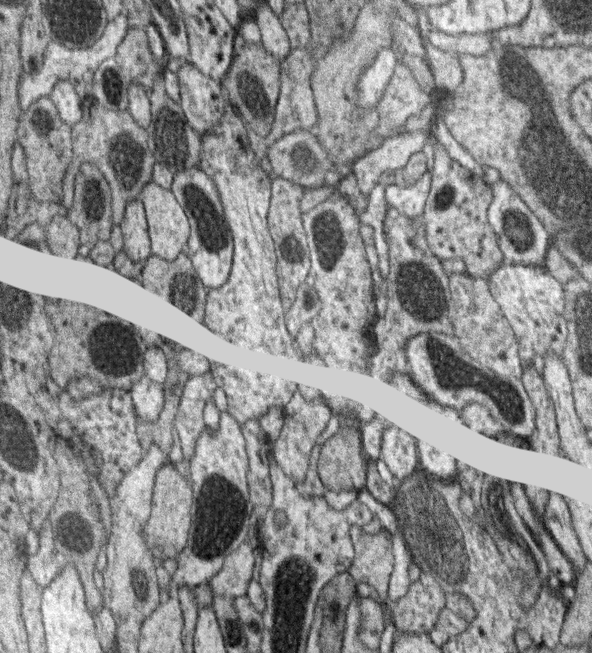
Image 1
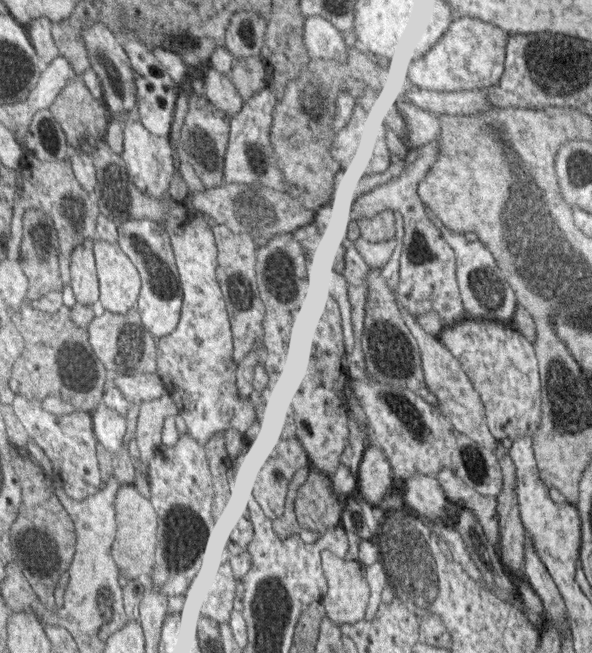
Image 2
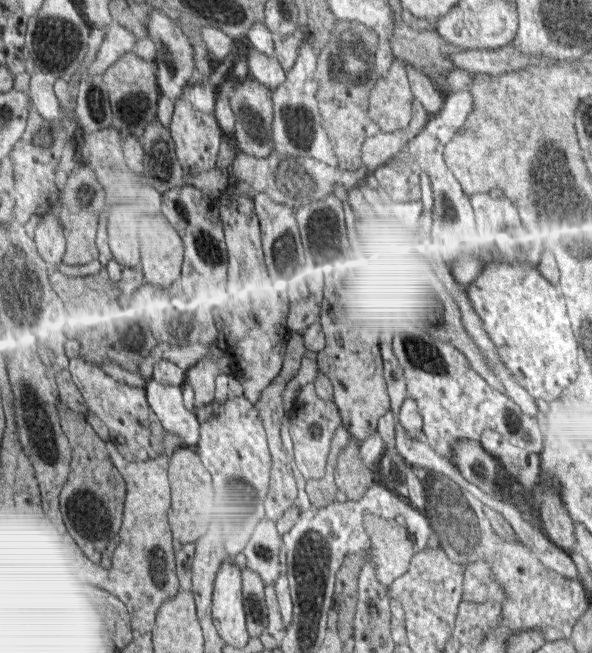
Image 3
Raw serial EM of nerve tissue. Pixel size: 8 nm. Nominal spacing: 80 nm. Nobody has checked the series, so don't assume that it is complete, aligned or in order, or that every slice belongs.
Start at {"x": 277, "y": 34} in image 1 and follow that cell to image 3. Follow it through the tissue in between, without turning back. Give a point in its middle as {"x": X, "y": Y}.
{"x": 266, "y": 69}

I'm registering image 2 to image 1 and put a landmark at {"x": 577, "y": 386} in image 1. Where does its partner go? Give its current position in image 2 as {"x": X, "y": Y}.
{"x": 543, "y": 448}

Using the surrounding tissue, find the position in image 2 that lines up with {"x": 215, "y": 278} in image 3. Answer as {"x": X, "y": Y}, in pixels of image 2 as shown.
{"x": 173, "y": 308}

